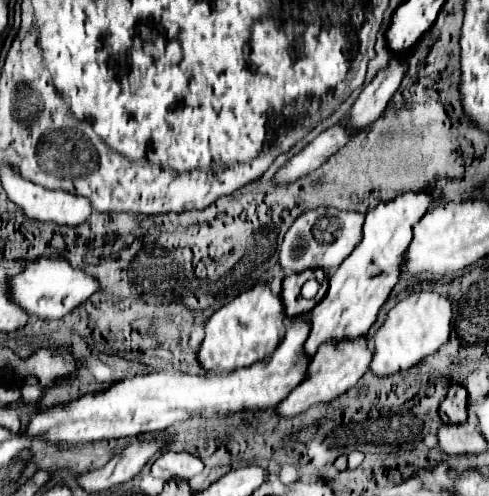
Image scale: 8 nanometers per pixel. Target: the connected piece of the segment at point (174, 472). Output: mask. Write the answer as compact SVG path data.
M165 452L161 454L151 468L151 474L161 480L169 480L173 476L179 476L183 480L191 480L203 470L203 462L189 454L189 452Z

